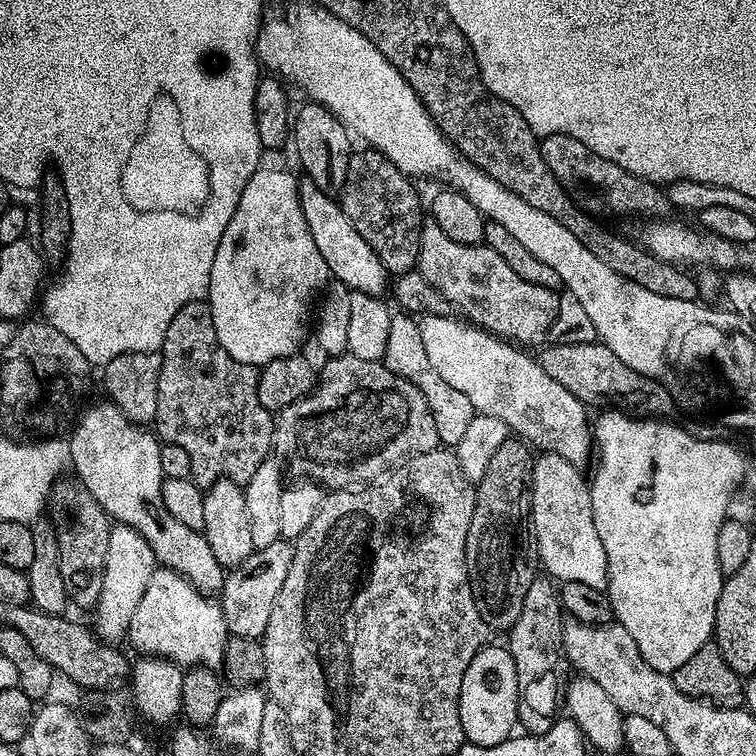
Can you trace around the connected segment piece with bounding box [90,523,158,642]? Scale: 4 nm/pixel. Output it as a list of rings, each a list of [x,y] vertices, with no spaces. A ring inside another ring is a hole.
[[[113,523],[110,543],[106,546],[102,588],[94,605],[96,617],[90,622],[101,640],[120,642],[116,640],[123,641],[127,637],[130,618],[134,618],[134,610],[138,610],[138,602],[142,602],[142,594],[146,594],[146,582],[150,582],[157,567],[156,555],[154,550],[150,550],[150,542],[146,542],[146,538],[142,538],[136,528]]]

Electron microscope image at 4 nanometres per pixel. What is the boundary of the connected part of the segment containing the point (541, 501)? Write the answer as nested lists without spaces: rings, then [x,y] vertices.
[[[545,452],[535,457],[532,465],[532,535],[539,563],[543,571],[557,582],[583,582],[601,590],[608,587],[608,563],[606,550],[602,550],[602,538],[594,526],[594,510],[590,502],[590,484],[575,464],[558,458],[558,454]]]

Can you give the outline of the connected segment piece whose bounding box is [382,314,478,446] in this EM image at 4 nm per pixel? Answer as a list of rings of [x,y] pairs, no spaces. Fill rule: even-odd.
[[[392,314],[389,320],[390,328],[382,363],[394,370],[394,374],[406,378],[406,382],[414,382],[414,386],[422,390],[422,398],[426,398],[426,406],[430,406],[430,414],[434,414],[434,426],[438,426],[441,445],[455,446],[464,437],[470,422],[478,415],[476,408],[470,398],[462,394],[462,390],[454,390],[454,386],[450,386],[450,382],[445,382],[438,375],[438,370],[434,370],[422,342],[419,319],[411,314]]]

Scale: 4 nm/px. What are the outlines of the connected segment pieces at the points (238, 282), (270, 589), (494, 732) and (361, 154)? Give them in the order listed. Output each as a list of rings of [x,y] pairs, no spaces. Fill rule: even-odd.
[[[267,166],[257,168],[250,182],[246,182],[246,190],[242,190],[242,198],[238,198],[238,206],[226,221],[227,226],[222,234],[222,242],[218,242],[218,250],[214,254],[214,266],[210,266],[210,286],[206,297],[214,318],[214,330],[218,330],[218,342],[222,342],[222,346],[226,346],[229,354],[243,364],[263,366],[278,358],[297,355],[301,351],[300,343],[304,340],[304,327],[307,324],[309,327],[310,324],[310,313],[330,280],[326,261],[318,251],[318,246],[314,246],[314,238],[310,238],[310,226],[306,226],[306,214],[302,214],[300,185],[297,177],[292,177],[290,173],[283,172],[280,168],[267,168]]]
[[[283,538],[275,540],[270,542],[270,546],[257,548],[250,554],[250,558],[246,558],[246,562],[242,562],[242,566],[231,569],[225,575],[224,586],[218,593],[218,603],[224,611],[226,626],[232,636],[241,636],[251,640],[261,639],[266,630],[266,622],[270,622],[270,610],[274,610],[274,598],[278,598],[278,590],[282,590],[282,582],[286,582],[286,573],[289,572],[292,561],[292,550],[293,545],[289,541]]]
[[[486,646],[474,654],[474,662],[466,666],[458,706],[465,741],[483,748],[498,746],[518,728],[518,670],[514,670],[514,658],[508,653],[507,647],[492,647]]]
[[[357,149],[348,159],[346,182],[340,193],[341,208],[358,234],[361,234],[370,248],[378,253],[379,260],[389,275],[397,276],[413,271],[417,262],[418,242],[424,221],[420,198],[413,186],[415,183],[376,149],[361,149]]]

